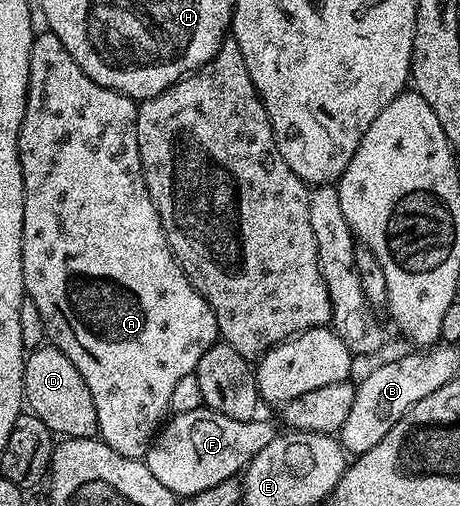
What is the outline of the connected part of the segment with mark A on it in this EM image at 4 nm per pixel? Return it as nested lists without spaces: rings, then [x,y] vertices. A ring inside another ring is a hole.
[[[51,32],[43,33],[37,33],[33,37],[30,48],[30,80],[26,96],[26,112],[22,116],[22,128],[18,136],[18,152],[24,181],[24,223],[22,224],[24,293],[30,301],[38,304],[38,312],[42,312],[42,324],[47,341],[58,347],[68,357],[70,364],[78,368],[82,380],[86,380],[86,388],[90,388],[90,396],[94,400],[96,429],[100,441],[114,448],[118,456],[143,459],[169,413],[168,405],[172,389],[178,385],[178,380],[182,380],[182,376],[195,374],[198,360],[202,360],[206,351],[216,345],[218,341],[216,317],[210,304],[206,304],[202,295],[193,288],[191,280],[184,275],[184,269],[176,263],[176,257],[172,255],[172,249],[160,223],[160,214],[154,208],[154,200],[144,183],[138,152],[137,103],[117,90],[111,90],[90,80],[90,76],[86,76],[86,72],[78,68],[74,56],[66,52],[62,40],[58,40],[58,36]]]

